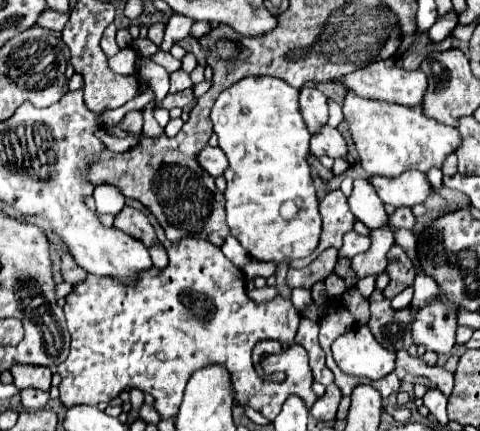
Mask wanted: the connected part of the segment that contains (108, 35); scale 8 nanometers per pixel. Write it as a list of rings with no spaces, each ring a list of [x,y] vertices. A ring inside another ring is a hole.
[[[115,24],[107,26],[107,30],[105,30],[103,38],[101,38],[101,48],[103,48],[103,52],[105,52],[109,58],[119,52],[119,46],[117,46],[117,42],[115,42]]]

